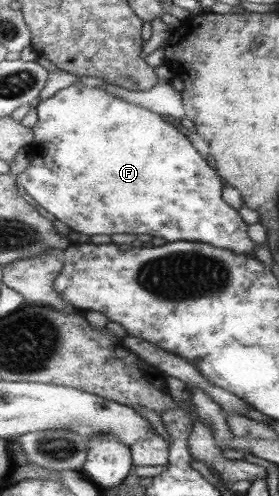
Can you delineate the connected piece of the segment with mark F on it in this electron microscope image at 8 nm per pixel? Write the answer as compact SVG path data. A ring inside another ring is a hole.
M75 84L61 89L51 99L36 103L33 106L38 116L38 122L33 128L34 144L30 148L31 158L30 165L20 174L18 174L18 184L21 185L26 193L31 196L41 208L45 209L55 216L56 220L61 221L80 234L87 236L107 235L115 237L121 233L121 237L125 233L149 233L153 237L163 237L167 241L199 241L209 245L219 246L219 249L227 249L233 251L237 255L247 255L247 257L255 256L257 249L256 242L249 237L250 225L247 224L239 211L233 207L229 207L223 201L223 189L225 185L215 173L215 169L201 157L199 151L193 147L193 143L189 141L185 133L179 132L177 124L172 120L160 116L158 113L145 109L143 106L137 105L135 102L127 101L125 98L119 97L111 93L105 88L87 87L87 85Z

